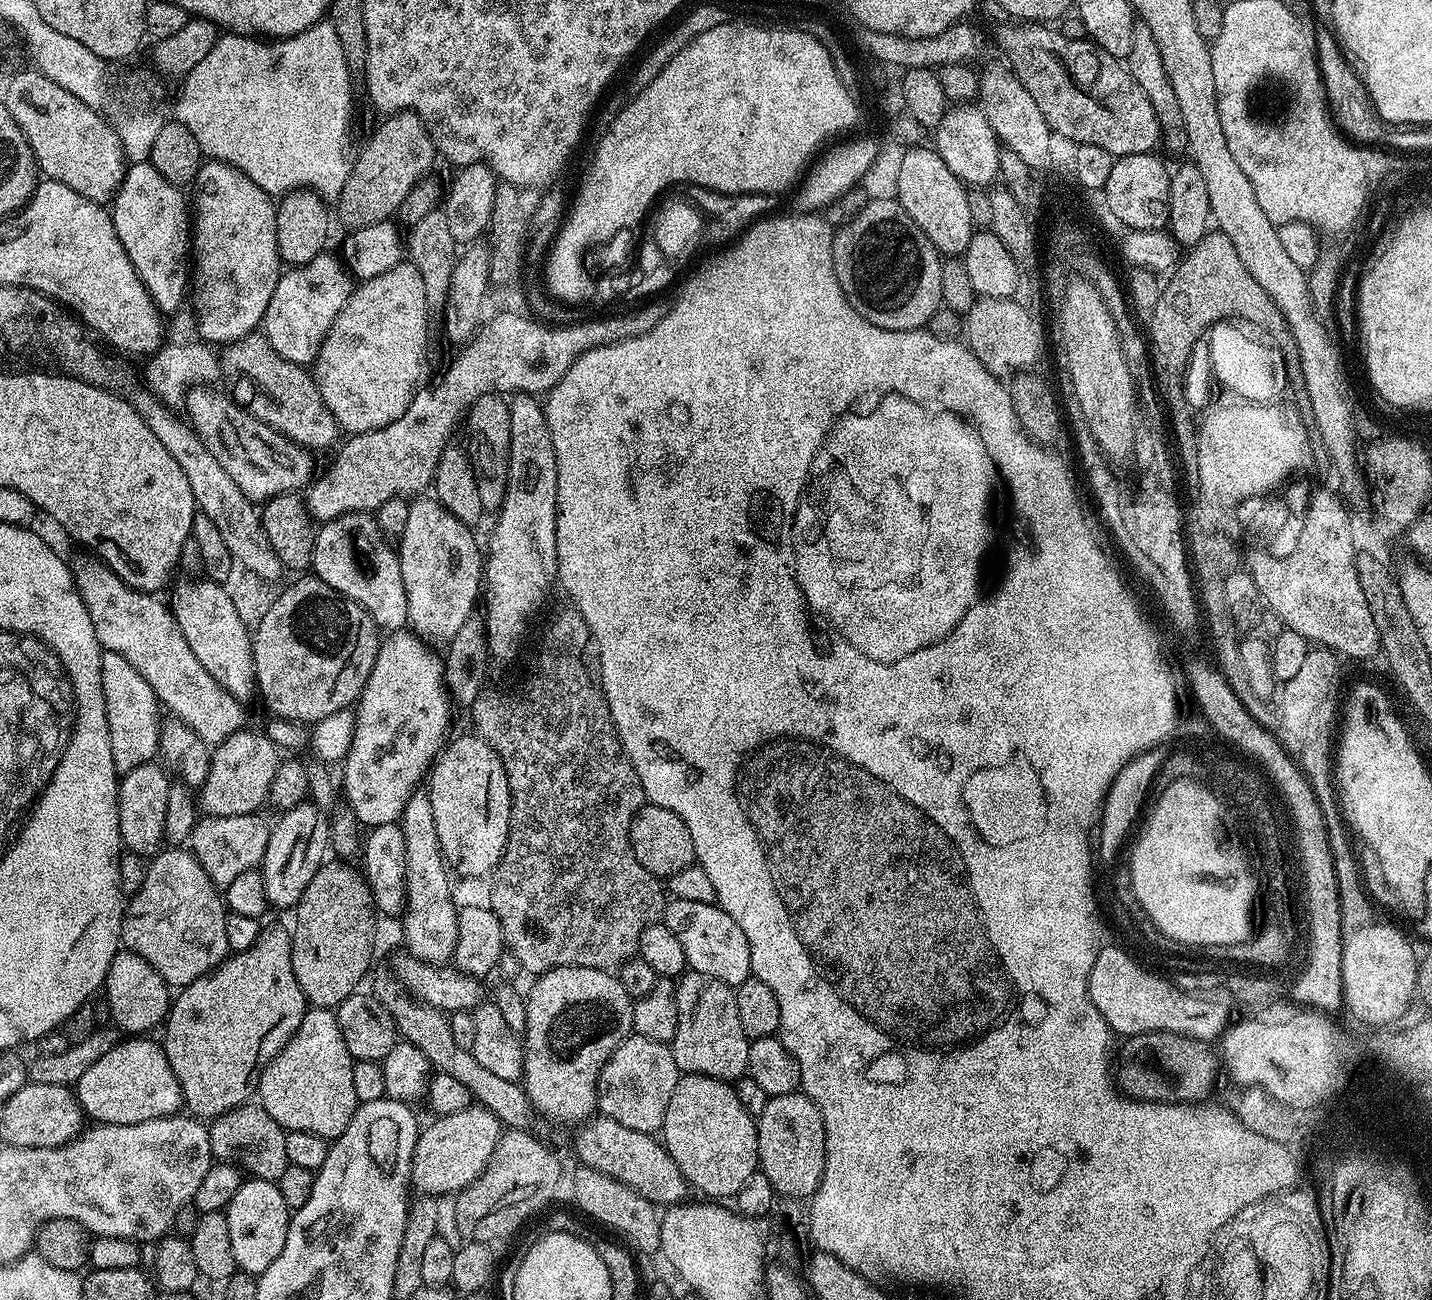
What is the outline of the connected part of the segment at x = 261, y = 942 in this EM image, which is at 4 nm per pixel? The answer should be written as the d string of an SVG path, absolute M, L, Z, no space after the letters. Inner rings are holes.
M265 927L261 931L258 942L254 942L254 946L250 946L250 950L231 953L231 955L223 960L218 968L212 969L212 971L207 972L204 976L199 976L194 982L185 984L183 988L175 993L174 999L171 1001L168 1009L168 1018L162 1025L162 1033L164 1032L162 1047L166 1058L170 1062L170 1070L174 1070L174 1078L178 1078L178 1086L182 1090L182 1098L184 1099L183 1107L193 1117L199 1118L204 1122L211 1122L216 1117L226 1114L230 1110L234 1110L239 1104L249 1103L257 1095L260 1079L264 1073L264 1067L295 1036L306 1011L306 1001L303 996L302 987L299 986L298 979L294 976L294 970L291 968L291 944L292 937L287 927L285 929Z

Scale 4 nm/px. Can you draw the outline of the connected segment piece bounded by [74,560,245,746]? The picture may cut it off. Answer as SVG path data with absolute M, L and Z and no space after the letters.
M93 560L94 562L82 561L80 565L75 565L74 575L76 578L76 589L80 591L82 602L87 606L90 614L90 622L94 622L94 634L98 634L98 642L105 652L120 652L146 682L154 690L154 694L159 698L161 705L165 709L172 711L171 715L180 720L198 738L202 738L208 745L215 746L221 744L230 734L241 731L244 724L245 705L241 701L235 700L229 692L225 690L210 674L206 674L206 666L194 658L194 650L190 650L190 645L186 642L186 634L176 621L176 613L171 607L168 608L159 599L159 595L150 592L140 592L137 588L132 588L121 576L117 576L107 564Z

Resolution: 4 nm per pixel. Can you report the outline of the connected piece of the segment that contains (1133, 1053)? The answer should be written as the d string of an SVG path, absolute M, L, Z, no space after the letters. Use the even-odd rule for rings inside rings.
M1143 1032L1137 1036L1129 1036L1123 1041L1120 1057L1114 1060L1114 1084L1122 1090L1123 1095L1134 1100L1145 1100L1151 1104L1186 1104L1200 1102L1204 1095L1216 1084L1216 1071L1222 1068L1217 1053L1212 1052L1203 1040L1194 1040L1190 1036L1173 1032Z

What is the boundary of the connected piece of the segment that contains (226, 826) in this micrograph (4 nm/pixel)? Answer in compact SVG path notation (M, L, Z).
M253 814L251 816L208 816L197 819L196 828L192 831L190 851L198 858L198 862L210 874L210 878L216 883L217 888L227 888L238 874L246 874L246 870L256 868L266 854L266 842L270 831L269 821L263 820L263 815Z

